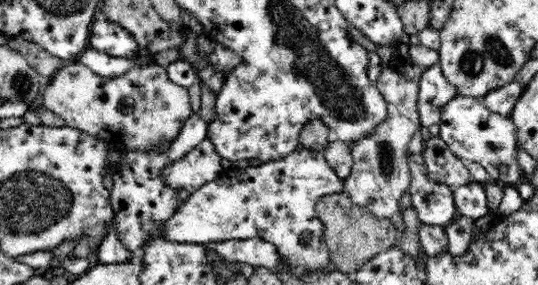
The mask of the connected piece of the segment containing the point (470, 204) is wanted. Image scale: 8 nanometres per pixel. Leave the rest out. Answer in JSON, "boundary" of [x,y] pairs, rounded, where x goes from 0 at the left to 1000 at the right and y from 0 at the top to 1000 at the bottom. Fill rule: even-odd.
{"boundary":[[[877,635],[864,653],[853,653],[844,674],[844,698],[853,754],[883,772],[905,754],[926,761],[924,737],[907,726],[898,642]]]}

